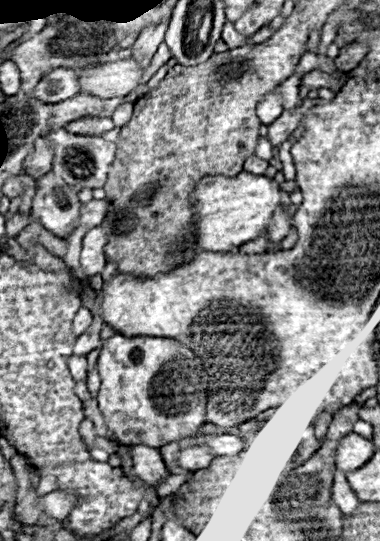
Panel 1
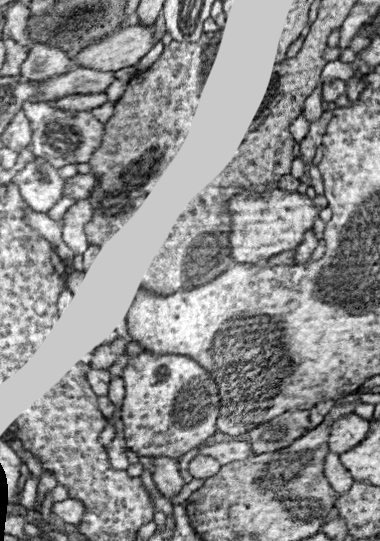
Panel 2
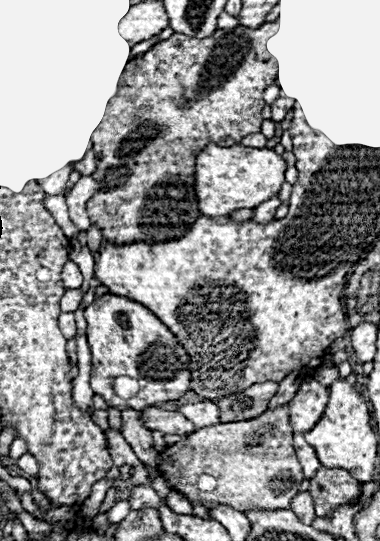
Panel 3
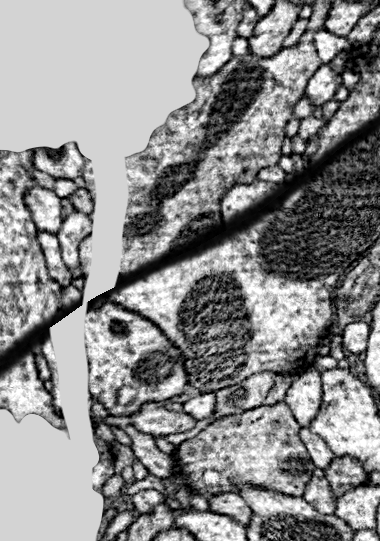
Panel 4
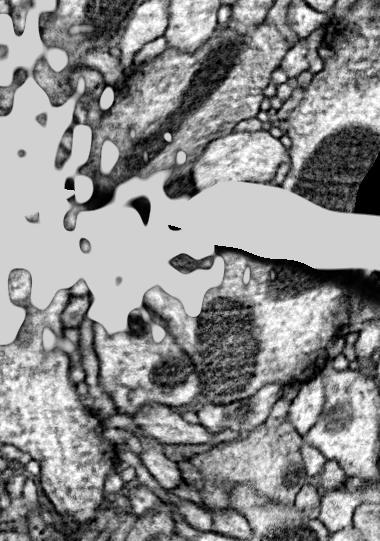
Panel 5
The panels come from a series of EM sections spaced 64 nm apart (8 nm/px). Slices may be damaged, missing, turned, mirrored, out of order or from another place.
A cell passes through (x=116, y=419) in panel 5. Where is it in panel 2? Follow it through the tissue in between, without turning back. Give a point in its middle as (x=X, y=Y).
(x=169, y=480)

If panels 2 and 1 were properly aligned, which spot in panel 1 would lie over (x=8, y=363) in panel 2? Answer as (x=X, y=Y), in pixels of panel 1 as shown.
(x=24, y=380)

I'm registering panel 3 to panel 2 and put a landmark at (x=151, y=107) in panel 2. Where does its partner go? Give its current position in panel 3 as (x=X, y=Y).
(x=144, y=87)

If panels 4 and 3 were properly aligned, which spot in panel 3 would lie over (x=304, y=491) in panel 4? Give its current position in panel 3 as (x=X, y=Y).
(x=293, y=502)

